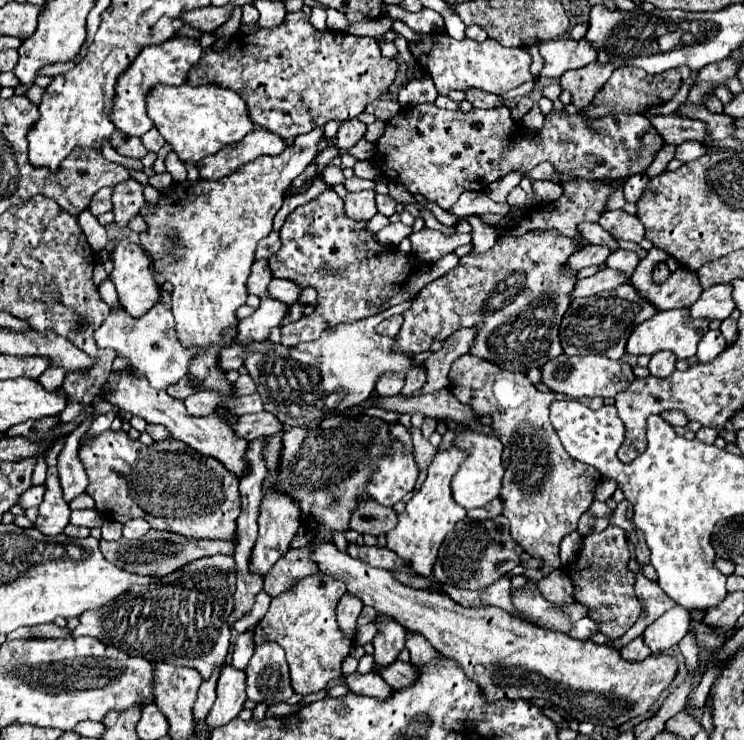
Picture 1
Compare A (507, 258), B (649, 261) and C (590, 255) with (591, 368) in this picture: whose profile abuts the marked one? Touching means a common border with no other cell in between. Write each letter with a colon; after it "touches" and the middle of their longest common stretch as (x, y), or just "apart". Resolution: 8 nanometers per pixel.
A: touches (550, 360)
B: apart
C: apart

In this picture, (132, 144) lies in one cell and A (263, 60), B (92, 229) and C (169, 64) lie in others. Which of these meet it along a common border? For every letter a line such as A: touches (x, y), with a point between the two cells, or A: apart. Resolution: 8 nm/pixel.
A: apart
B: apart
C: touches (127, 133)

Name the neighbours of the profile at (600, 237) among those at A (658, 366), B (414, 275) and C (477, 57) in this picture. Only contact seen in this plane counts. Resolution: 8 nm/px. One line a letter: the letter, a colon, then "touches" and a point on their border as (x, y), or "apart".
A: apart
B: apart
C: apart

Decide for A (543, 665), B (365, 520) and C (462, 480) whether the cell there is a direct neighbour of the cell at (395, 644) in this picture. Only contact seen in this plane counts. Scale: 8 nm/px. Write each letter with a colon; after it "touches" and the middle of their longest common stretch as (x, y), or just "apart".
A: touches (395, 620)
B: apart
C: apart

